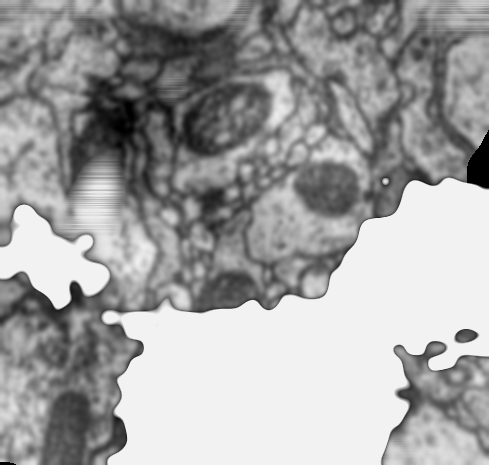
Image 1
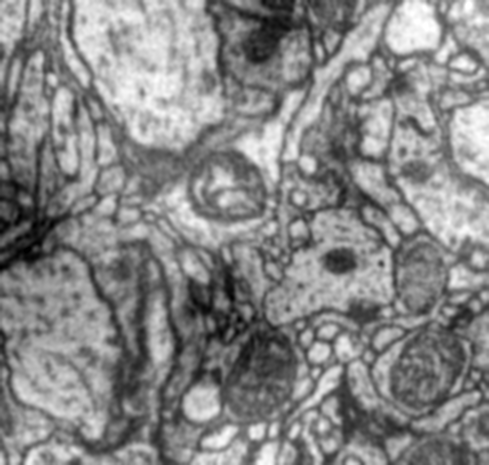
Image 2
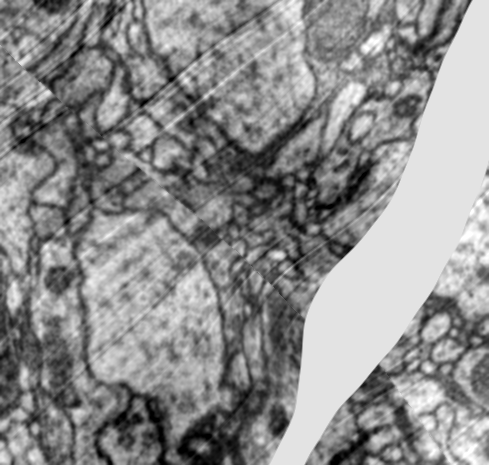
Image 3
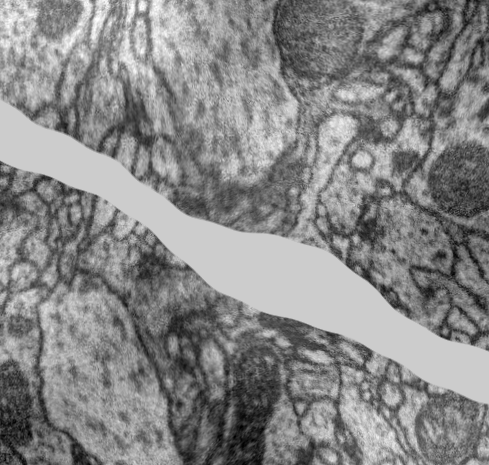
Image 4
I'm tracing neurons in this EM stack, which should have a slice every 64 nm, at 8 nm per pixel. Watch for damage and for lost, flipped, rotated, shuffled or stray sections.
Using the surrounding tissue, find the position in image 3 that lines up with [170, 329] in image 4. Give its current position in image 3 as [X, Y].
[232, 262]

